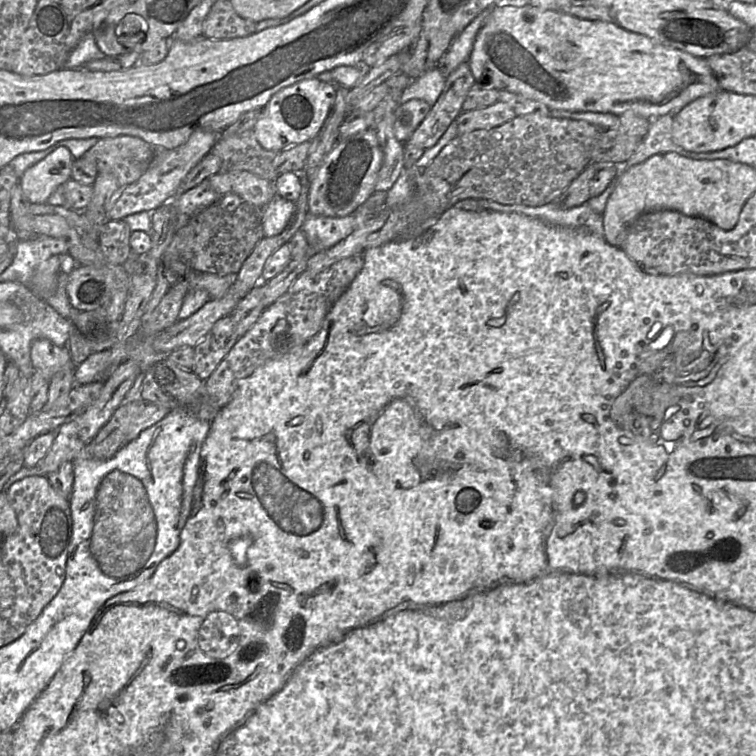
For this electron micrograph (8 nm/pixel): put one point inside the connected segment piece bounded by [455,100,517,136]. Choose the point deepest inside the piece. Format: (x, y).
(500, 112)

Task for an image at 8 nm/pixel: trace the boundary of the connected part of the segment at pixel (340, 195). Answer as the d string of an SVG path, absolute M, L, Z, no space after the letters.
M368 128L339 139L324 157L315 176L308 181L308 213L328 217L343 217L352 213L375 192L381 164L382 151L374 129Z

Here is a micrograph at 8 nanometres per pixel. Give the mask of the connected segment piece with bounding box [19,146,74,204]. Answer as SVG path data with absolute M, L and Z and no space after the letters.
M60 146L29 167L19 184L30 203L47 203L52 192L71 178L73 161L69 149Z

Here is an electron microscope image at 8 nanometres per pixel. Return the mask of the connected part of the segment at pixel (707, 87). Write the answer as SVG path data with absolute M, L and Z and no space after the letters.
M530 4L494 5L479 30L468 63L475 81L504 85L504 89L545 104L550 110L602 112L621 115L632 111L647 119L676 113L697 98L719 91L706 59L664 46L649 37L605 21L581 19L543 10Z

